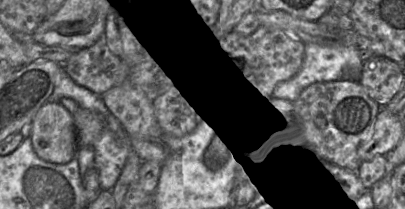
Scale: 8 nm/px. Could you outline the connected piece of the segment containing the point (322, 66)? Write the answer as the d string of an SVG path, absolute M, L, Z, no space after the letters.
M341 43L304 44L304 58L299 71L293 77L278 83L272 91L272 96L292 102L307 86L313 83L330 81L359 81L363 62L358 55L357 47Z

